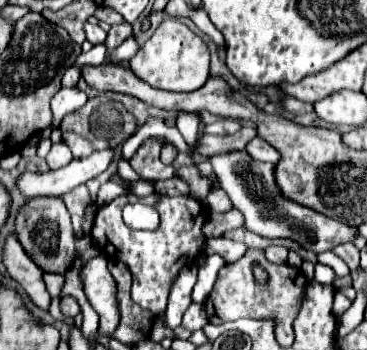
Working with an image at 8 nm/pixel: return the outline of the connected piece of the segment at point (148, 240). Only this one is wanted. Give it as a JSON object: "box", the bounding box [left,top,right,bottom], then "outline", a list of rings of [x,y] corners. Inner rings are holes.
{"box":[91,194,205,316],"outline":[[[151,194],[147,198],[128,198],[128,196],[123,195],[115,198],[111,204],[101,206],[97,210],[91,236],[99,244],[99,248],[105,256],[113,256],[129,268],[131,278],[133,278],[131,300],[157,316],[167,308],[169,286],[177,278],[179,270],[187,262],[193,262],[195,256],[199,256],[203,250],[203,244],[205,244],[205,236],[201,232],[203,222],[205,222],[205,212],[203,212],[199,202],[193,204],[191,196],[169,198],[169,196]],[[127,202],[143,202],[143,204],[153,206],[161,218],[159,228],[153,232],[129,228],[121,218],[123,206]]]}

